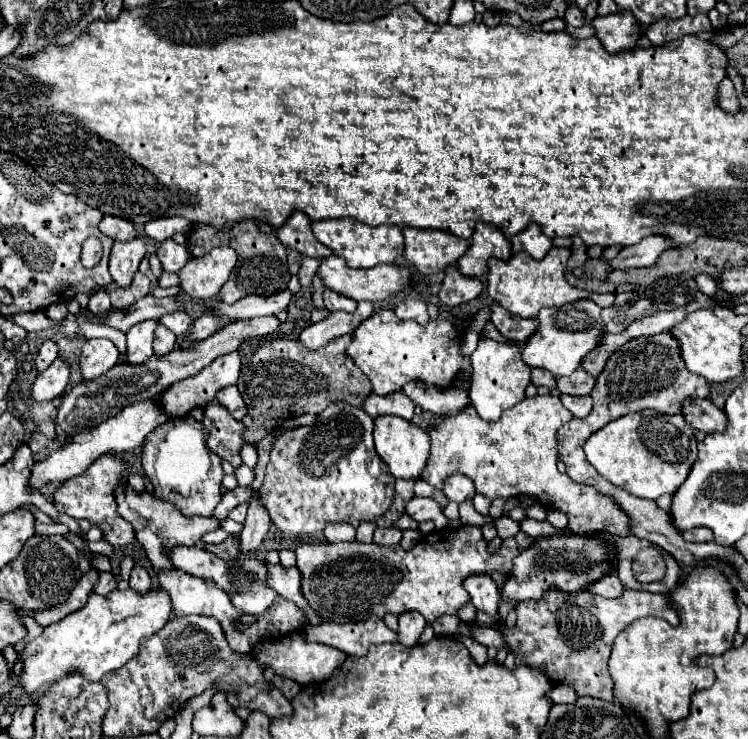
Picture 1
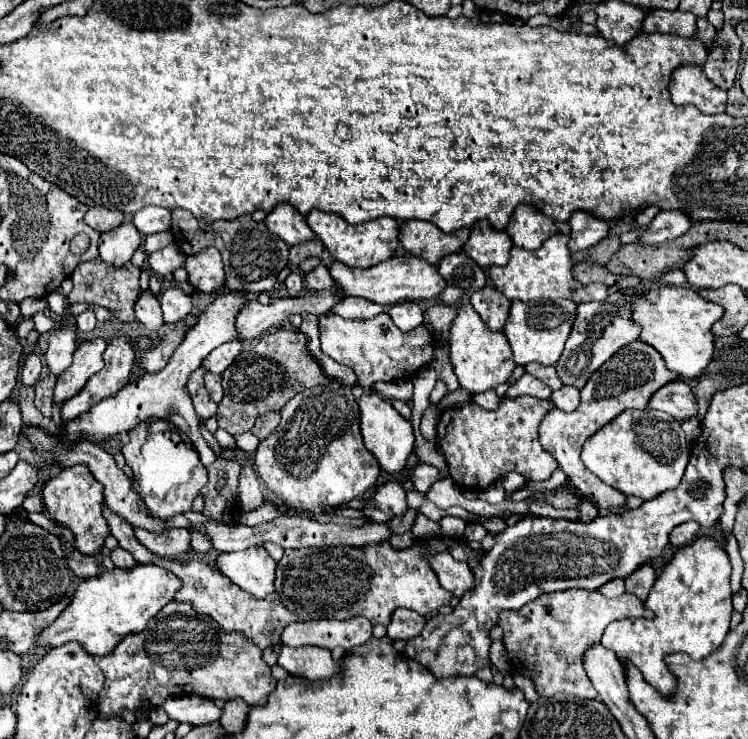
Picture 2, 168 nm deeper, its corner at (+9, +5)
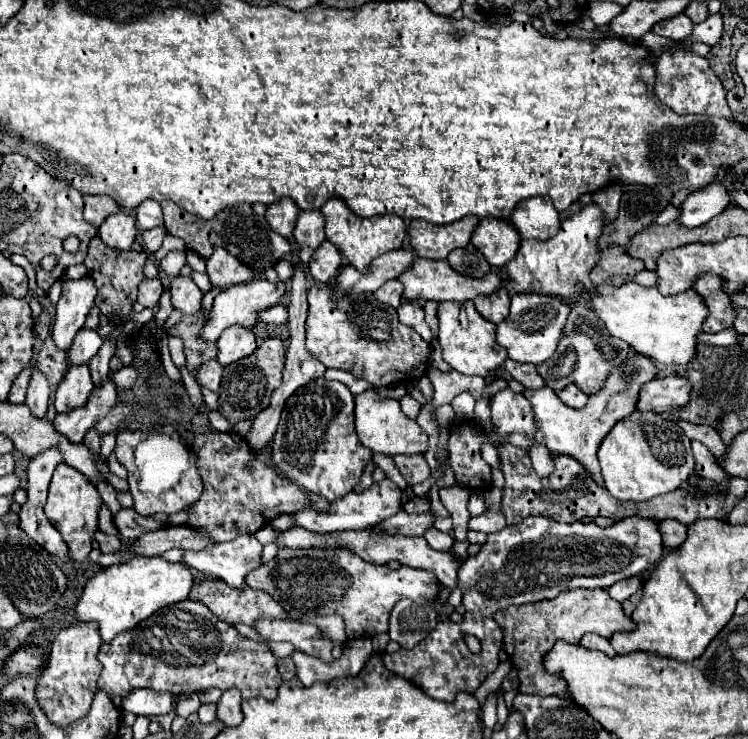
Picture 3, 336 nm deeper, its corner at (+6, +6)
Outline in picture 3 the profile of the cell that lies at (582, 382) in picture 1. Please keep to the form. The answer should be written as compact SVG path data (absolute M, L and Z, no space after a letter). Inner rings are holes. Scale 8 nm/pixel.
M506 360L500 368L506 370L524 388L542 388L544 386L544 382L540 382L540 376L536 374L536 366L528 366L528 364L518 364L518 362Z

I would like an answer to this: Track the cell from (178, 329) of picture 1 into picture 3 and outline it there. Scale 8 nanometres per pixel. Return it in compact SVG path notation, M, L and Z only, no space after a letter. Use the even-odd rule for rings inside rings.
M176 276L170 282L172 306L184 314L196 314L202 308L202 292L190 276Z

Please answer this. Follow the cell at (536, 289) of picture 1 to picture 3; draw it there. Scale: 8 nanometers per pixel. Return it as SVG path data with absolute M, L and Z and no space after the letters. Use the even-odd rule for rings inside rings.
M596 204L584 206L578 214L562 220L560 232L550 240L522 240L516 256L506 264L510 292L538 292L538 294L558 294L574 296L576 282L584 284L586 290L594 290L588 274L600 258L598 240L604 228L604 214Z

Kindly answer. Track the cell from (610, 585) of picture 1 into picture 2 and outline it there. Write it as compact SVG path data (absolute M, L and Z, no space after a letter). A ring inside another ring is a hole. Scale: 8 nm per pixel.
M611 579L607 581L605 585L599 587L599 593L603 593L605 597L619 597L625 593L625 585L623 585L623 579Z

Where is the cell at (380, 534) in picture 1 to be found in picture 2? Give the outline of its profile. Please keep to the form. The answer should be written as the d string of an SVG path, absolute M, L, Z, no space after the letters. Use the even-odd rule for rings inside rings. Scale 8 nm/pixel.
M409 507L409 511L403 515L403 519L401 519L401 517L393 517L393 519L389 519L385 525L387 525L389 531L393 531L393 533L405 533L405 531L411 529L411 525L413 525L413 521L415 521L415 515L417 515L417 509L411 509L411 507Z

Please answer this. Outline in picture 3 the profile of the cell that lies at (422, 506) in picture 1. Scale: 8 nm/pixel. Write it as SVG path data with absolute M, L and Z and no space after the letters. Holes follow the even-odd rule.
M382 480L382 482L374 482L368 490L364 492L350 492L348 496L334 500L334 502L326 502L322 496L318 494L310 494L310 508L298 510L294 512L294 524L302 526L310 532L338 532L338 530L362 530L362 528L370 528L380 524L382 520L394 516L402 506L402 490L392 482L392 480Z

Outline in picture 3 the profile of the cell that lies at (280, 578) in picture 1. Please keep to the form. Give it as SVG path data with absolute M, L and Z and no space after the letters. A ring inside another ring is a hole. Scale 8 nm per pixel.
M238 536L230 542L216 542L204 550L184 550L182 562L198 572L220 578L230 586L244 586L244 576L260 566L262 544L254 536Z

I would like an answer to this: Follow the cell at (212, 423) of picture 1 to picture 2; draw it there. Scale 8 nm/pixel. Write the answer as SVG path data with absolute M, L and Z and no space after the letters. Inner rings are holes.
M197 369L197 371L193 371L193 375L189 375L189 383L187 383L187 389L189 389L189 395L193 399L193 407L197 411L197 417L199 417L199 423L201 425L209 417L215 417L217 415L217 405L211 401L209 393L205 389L203 375L205 375L205 371L203 369Z

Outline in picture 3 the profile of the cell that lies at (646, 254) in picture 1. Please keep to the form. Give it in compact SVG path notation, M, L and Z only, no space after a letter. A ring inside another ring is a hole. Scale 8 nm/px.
M714 180L708 186L692 192L686 198L686 202L680 206L682 214L680 214L678 222L686 228L702 226L702 224L710 222L714 216L718 216L720 212L724 212L730 204L732 204L732 200L730 200L726 186L718 180Z

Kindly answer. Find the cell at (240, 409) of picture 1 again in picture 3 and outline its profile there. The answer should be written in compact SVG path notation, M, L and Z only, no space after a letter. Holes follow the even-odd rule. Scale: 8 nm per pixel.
M210 360L210 362L204 362L198 370L196 370L196 380L202 388L208 388L208 390L218 390L220 386L220 378L222 378L222 366L220 362L216 360Z

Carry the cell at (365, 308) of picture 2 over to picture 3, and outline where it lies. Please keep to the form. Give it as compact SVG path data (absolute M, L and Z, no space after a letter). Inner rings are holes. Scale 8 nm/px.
M394 278L394 280L384 282L384 286L380 286L374 296L376 296L380 302L392 306L392 308L398 308L398 304L402 302L402 292L404 292L402 282Z

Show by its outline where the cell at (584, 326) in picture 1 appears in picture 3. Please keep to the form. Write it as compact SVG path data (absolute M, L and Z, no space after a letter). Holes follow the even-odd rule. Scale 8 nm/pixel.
M512 294L510 314L496 326L496 344L502 346L514 362L522 364L540 364L548 360L560 338L560 330L568 320L570 306L554 296L538 294Z

